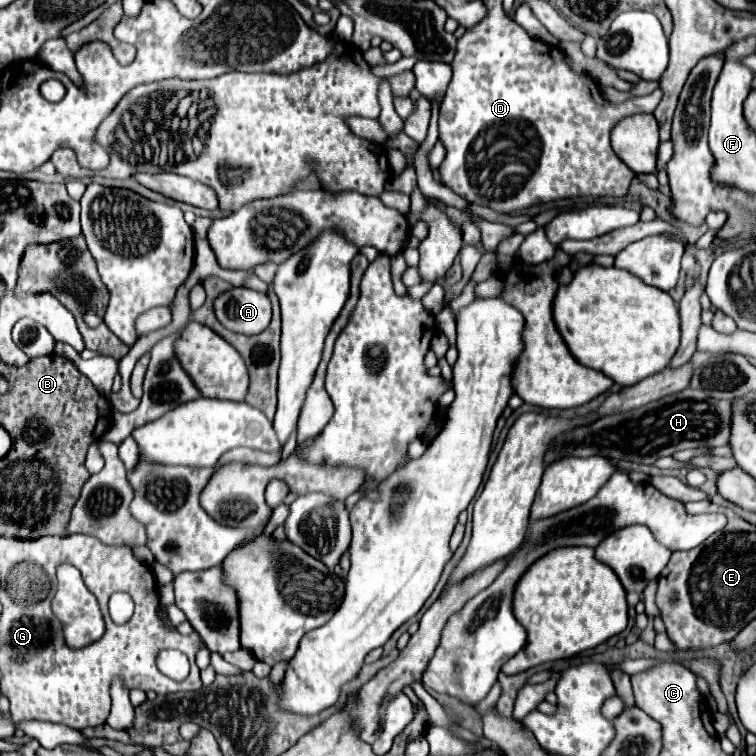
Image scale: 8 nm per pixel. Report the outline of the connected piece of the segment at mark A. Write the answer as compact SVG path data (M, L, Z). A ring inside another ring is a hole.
M232 288L220 294L214 302L216 318L232 332L260 334L272 318L270 298L252 288Z

